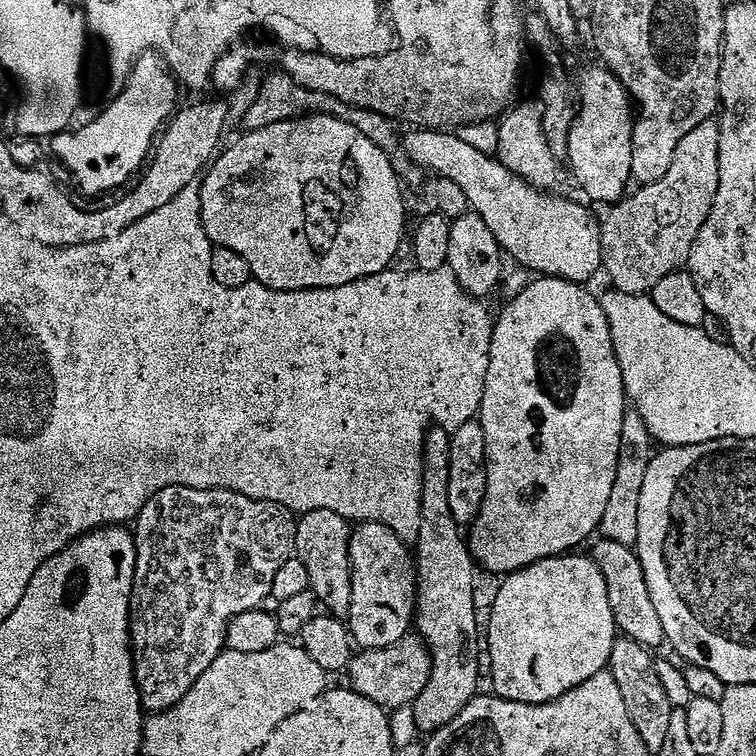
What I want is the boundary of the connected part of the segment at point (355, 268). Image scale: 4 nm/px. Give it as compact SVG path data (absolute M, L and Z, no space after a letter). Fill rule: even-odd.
M307 115L296 120L278 122L276 125L266 126L265 129L249 131L242 136L244 137L237 144L230 145L228 149L225 147L215 157L214 163L207 169L200 184L202 222L206 234L212 239L215 247L234 250L234 254L242 254L242 258L246 258L246 262L250 262L252 278L255 283L265 284L267 288L283 292L337 288L338 286L346 286L350 282L364 280L367 276L373 276L379 272L389 271L391 264L388 263L395 258L396 251L400 248L400 239L404 236L405 189L402 187L397 169L392 169L391 162L393 161L387 153L379 149L354 125L348 125L336 117L324 115Z

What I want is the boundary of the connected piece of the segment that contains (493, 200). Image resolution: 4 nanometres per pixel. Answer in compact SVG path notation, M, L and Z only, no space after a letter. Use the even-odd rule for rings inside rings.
M412 130L408 137L402 140L403 151L413 165L424 169L425 173L437 172L437 177L454 182L460 186L468 199L468 208L477 212L490 226L494 238L500 243L501 249L517 260L521 269L527 269L532 274L572 274L576 268L576 204L572 200L558 198L540 191L532 183L516 176L499 162L496 156L487 156L467 142L462 142L456 134L448 130Z

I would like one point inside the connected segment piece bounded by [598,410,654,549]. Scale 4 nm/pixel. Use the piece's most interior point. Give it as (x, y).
(620, 523)

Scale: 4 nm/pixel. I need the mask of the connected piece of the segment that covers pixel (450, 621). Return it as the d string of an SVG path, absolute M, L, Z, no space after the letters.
M443 430L429 431L424 446L424 485L422 486L422 526L418 530L418 538L414 545L414 559L416 561L416 614L414 617L414 628L425 645L430 646L430 655L432 658L432 673L428 676L426 688L422 690L422 694L418 694L416 703L411 705L414 710L414 718L418 724L418 730L421 734L431 734L442 730L450 722L454 722L454 718L458 718L458 714L463 708L475 700L480 688L480 664L476 661L476 652L472 649L472 639L476 636L476 572L474 561L470 553L470 549L466 543L465 537L460 537L462 532L461 525L454 522L454 518L450 514L450 494L448 487L450 486L450 436Z

